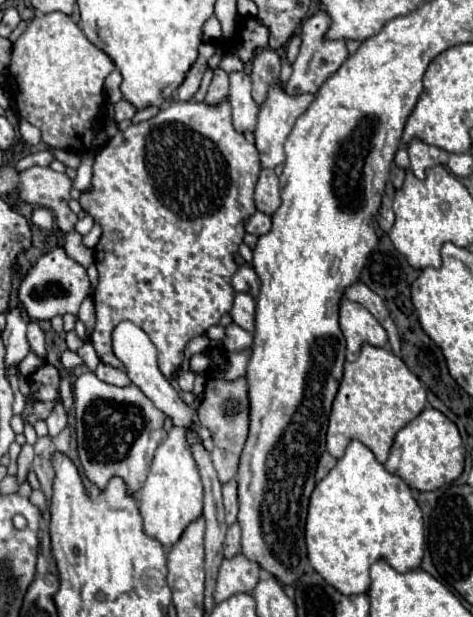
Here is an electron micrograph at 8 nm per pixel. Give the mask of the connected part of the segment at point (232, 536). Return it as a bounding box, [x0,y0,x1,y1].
[224,523,240,557]

